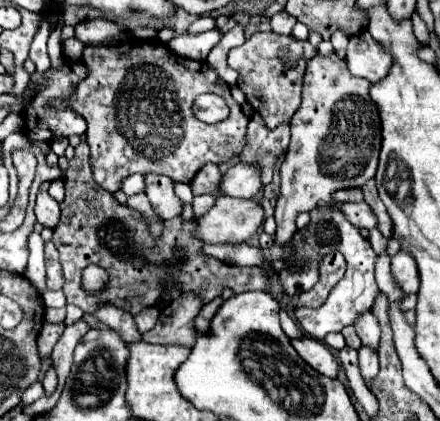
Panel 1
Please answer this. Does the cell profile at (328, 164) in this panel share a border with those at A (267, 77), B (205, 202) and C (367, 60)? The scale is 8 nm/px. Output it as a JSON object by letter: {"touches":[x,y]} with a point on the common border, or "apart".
{"A":{"touches":[301,88]},"B":"apart","C":{"touches":[354,74]}}

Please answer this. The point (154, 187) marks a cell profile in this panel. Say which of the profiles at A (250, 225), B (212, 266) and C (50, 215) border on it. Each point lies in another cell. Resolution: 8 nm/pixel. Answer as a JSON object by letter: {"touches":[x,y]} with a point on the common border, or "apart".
{"A":"apart","B":{"touches":[171,217]},"C":"apart"}

